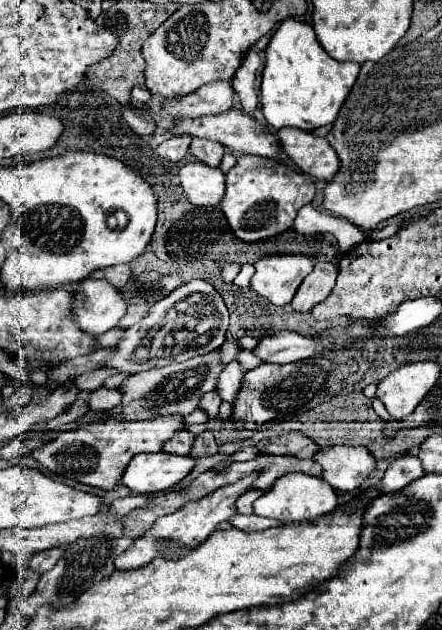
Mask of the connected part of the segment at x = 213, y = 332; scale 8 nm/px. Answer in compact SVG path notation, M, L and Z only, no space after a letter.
M204 279L180 285L168 297L158 301L150 315L126 329L124 339L116 345L116 357L106 365L120 373L140 373L152 367L164 367L172 361L186 361L196 355L220 349L228 331L228 309L218 291Z

